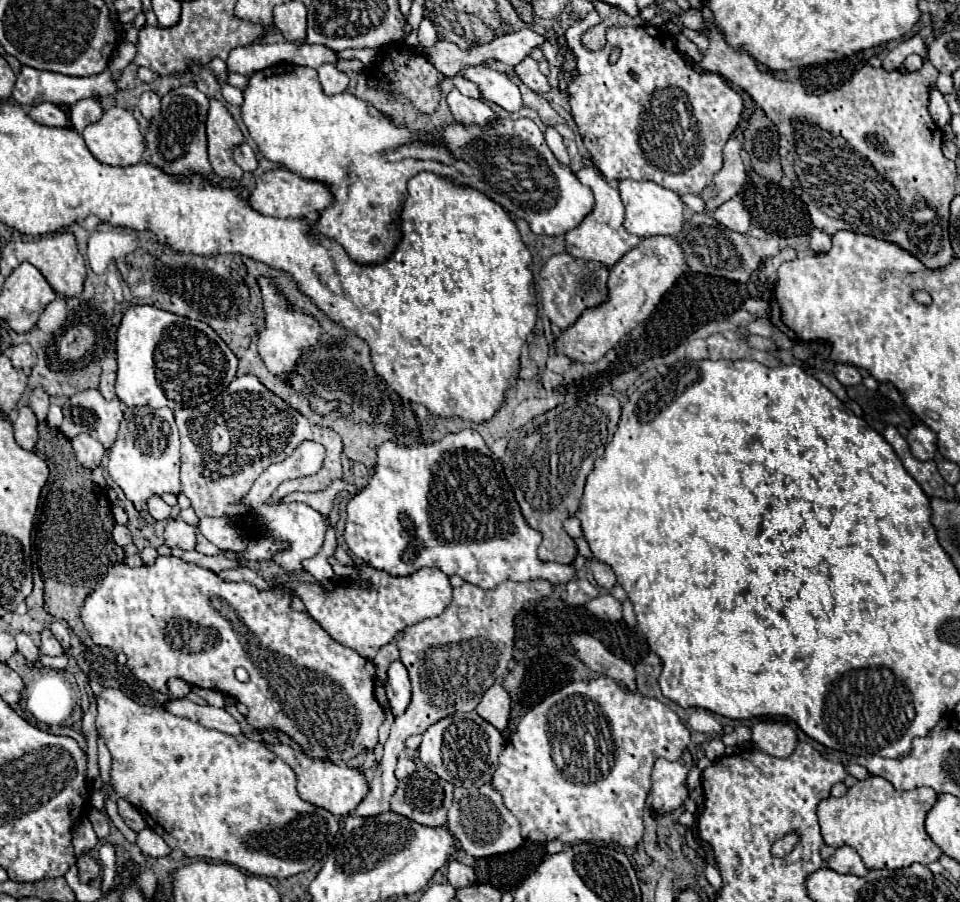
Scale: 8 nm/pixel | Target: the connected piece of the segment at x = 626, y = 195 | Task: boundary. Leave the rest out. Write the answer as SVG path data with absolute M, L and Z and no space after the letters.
M621 180L619 192L625 204L625 228L631 234L641 238L675 236L683 228L687 206L681 202L681 196L677 192L657 186L655 182L635 182L635 180Z

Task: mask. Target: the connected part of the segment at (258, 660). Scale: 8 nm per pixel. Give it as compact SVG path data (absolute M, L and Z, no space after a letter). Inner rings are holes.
M157 556L153 564L143 564L137 568L131 568L127 564L113 564L103 580L103 584L87 596L83 608L81 608L81 620L91 636L91 640L99 646L105 646L109 650L113 650L115 654L125 654L127 656L127 666L133 672L135 678L143 680L145 684L149 684L153 690L159 692L167 692L167 680L169 678L183 678L187 684L191 686L201 686L201 688L211 688L211 690L219 690L219 692L227 692L231 696L235 696L237 702L245 704L249 708L247 714L247 722L253 728L273 728L273 730L281 730L285 734L289 734L295 742L299 742L305 748L305 754L311 758L319 758L319 760L331 760L335 764L347 764L351 758L355 758L359 752L371 750L377 744L377 730L385 720L383 708L379 706L379 702L375 700L373 694L373 686L375 686L375 666L373 662L365 660L363 656L359 656L355 650L345 648L341 644L337 644L309 614L303 612L295 612L291 610L291 600L287 592L261 592L255 586L247 584L247 582L225 582L221 580L215 572L205 570L197 564L189 564L181 558L175 556ZM175 622L187 622L187 624L197 624L197 628L175 628ZM243 666L249 672L249 682L239 682L235 678L235 668Z

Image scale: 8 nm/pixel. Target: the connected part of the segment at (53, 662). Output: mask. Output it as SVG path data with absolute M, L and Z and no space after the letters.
M40 653L39 657L42 664L46 667L55 668L58 670L65 670L67 668L68 657L66 655L52 657L52 656L42 655Z

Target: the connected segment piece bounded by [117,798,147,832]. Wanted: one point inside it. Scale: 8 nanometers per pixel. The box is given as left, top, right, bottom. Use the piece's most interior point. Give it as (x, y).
(133, 819)

